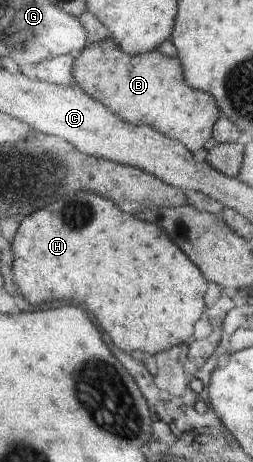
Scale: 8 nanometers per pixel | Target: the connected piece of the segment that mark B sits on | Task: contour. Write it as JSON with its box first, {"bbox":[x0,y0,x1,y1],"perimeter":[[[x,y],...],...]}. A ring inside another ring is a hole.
{"bbox":[73,38,222,153],"perimeter":[[[108,38],[90,44],[80,52],[75,58],[73,74],[75,84],[129,124],[152,126],[165,136],[186,145],[192,153],[203,150],[205,144],[214,138],[214,126],[222,115],[218,100],[187,84],[179,57],[165,56],[159,50],[131,55],[123,52],[115,40]]]}

